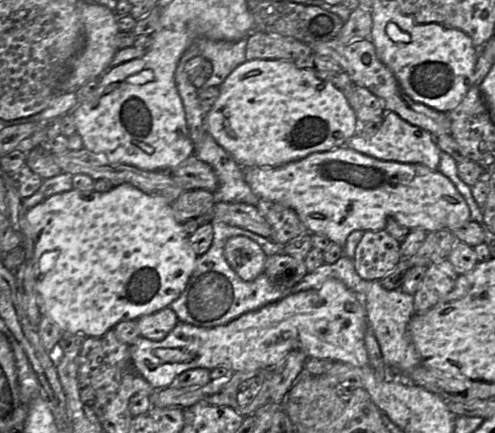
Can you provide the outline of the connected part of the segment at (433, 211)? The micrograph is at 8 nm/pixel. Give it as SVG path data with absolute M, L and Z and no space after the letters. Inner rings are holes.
M341 146L327 152L312 153L278 167L242 168L245 182L257 197L294 209L308 232L323 234L341 248L351 232L383 230L389 220L395 220L409 230L419 228L428 233L440 230L454 232L471 221L468 204L454 183L439 169L433 170L423 164L379 160Z

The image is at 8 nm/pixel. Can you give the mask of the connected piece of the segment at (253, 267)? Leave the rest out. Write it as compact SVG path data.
M234 236L226 241L224 255L234 272L244 281L252 281L265 270L267 255L246 236Z

